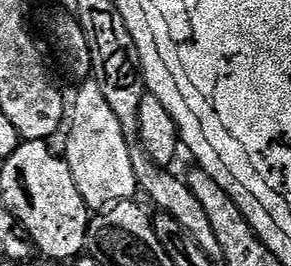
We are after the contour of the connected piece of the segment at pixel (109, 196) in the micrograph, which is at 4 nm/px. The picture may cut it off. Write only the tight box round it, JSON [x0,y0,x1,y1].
[66,81,137,213]

